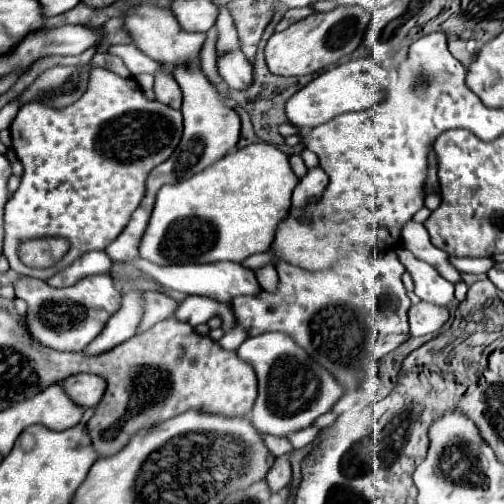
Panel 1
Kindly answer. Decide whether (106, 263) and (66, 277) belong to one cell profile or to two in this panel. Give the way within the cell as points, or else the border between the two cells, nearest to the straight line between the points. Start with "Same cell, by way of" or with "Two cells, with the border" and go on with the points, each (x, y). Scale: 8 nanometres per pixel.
Same cell, by way of (86, 267)

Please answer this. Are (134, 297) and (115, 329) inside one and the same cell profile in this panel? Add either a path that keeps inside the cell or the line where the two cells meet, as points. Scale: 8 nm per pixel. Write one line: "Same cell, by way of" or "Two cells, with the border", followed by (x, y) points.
Same cell, by way of (129, 313)

